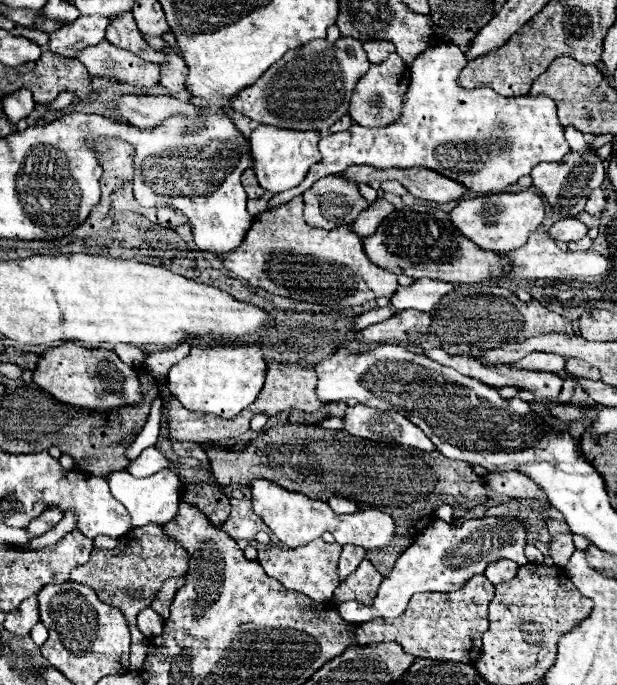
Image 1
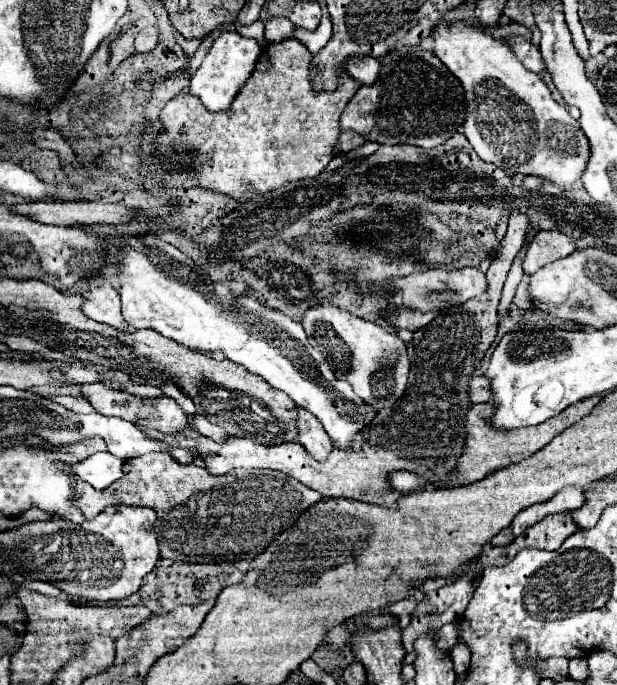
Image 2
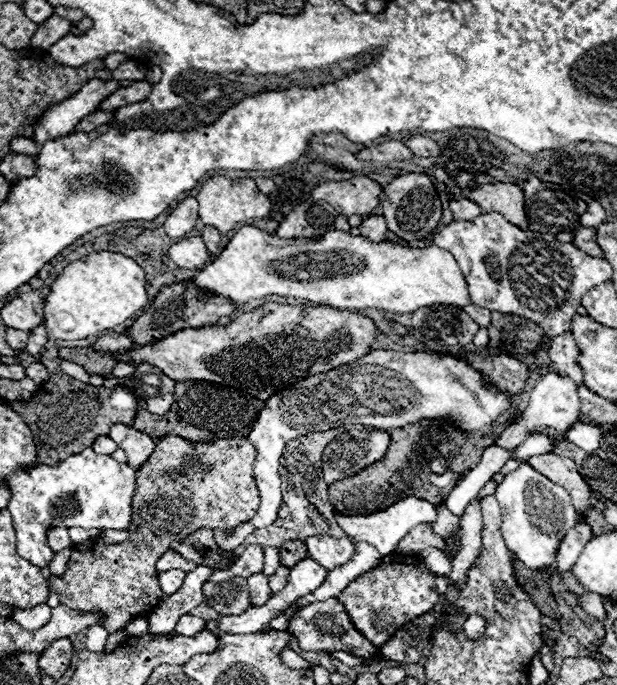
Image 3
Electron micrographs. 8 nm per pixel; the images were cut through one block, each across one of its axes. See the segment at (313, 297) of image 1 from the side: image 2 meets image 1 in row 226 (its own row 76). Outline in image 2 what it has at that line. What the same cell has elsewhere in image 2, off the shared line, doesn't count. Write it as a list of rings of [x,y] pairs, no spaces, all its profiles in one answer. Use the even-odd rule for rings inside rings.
[[[296,38],[268,44],[250,76],[228,110],[210,112],[198,96],[180,92],[162,110],[164,132],[158,136],[158,152],[172,152],[180,168],[196,174],[202,188],[232,198],[246,190],[268,192],[294,180],[318,176],[338,156],[340,114],[360,84],[342,76],[334,92],[314,92],[310,60],[314,56]]]

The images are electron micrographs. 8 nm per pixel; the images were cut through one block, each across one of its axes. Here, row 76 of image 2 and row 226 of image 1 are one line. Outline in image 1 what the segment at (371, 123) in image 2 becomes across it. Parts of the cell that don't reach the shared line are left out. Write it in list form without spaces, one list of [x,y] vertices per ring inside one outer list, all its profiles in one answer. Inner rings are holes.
[[[416,202],[404,208],[396,208],[382,220],[378,230],[364,238],[366,256],[380,268],[388,268],[394,274],[406,274],[410,278],[430,278],[452,284],[474,284],[486,280],[498,280],[506,274],[504,258],[496,252],[484,250],[466,240],[456,230],[448,212],[442,212],[434,202]]]

